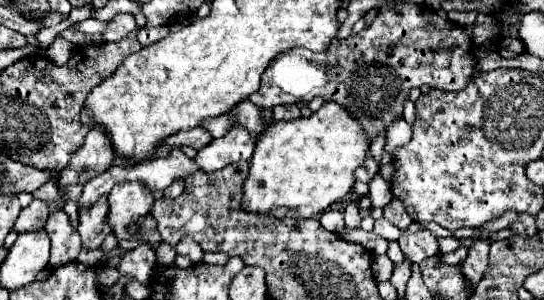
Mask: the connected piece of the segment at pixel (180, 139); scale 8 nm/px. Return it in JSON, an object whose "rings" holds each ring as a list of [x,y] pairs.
{"rings":[[[202,127],[180,131],[180,133],[176,133],[176,137],[170,137],[168,141],[164,141],[164,145],[156,151],[156,157],[160,157],[160,153],[168,153],[168,149],[174,149],[174,147],[180,147],[180,145],[190,145],[196,151],[200,151],[210,141],[212,141],[212,135],[206,129],[202,129]]]}

